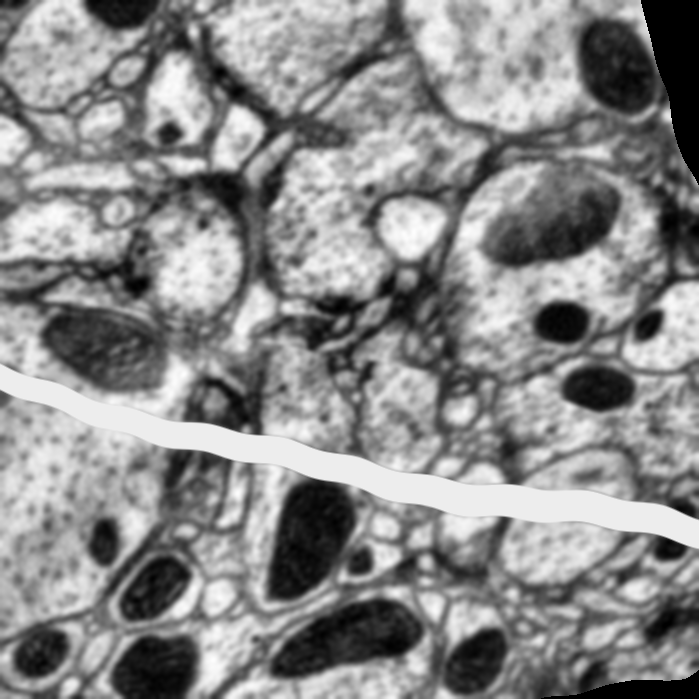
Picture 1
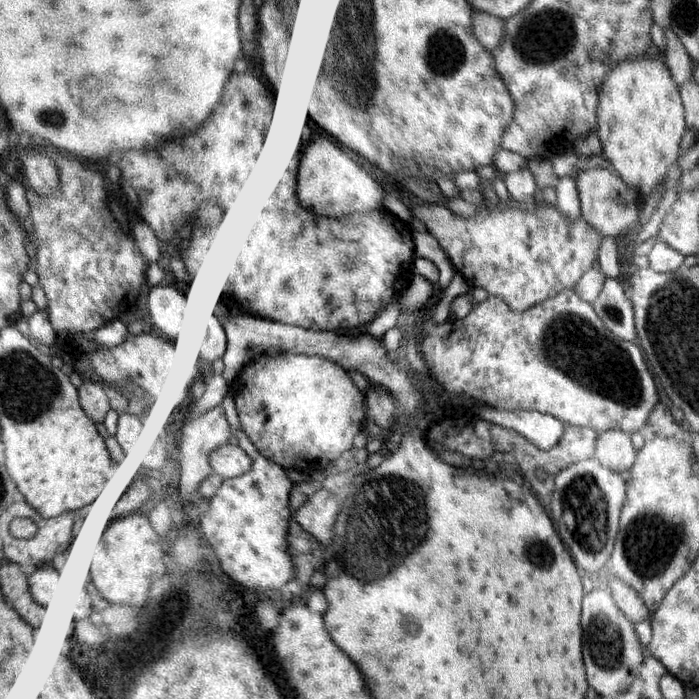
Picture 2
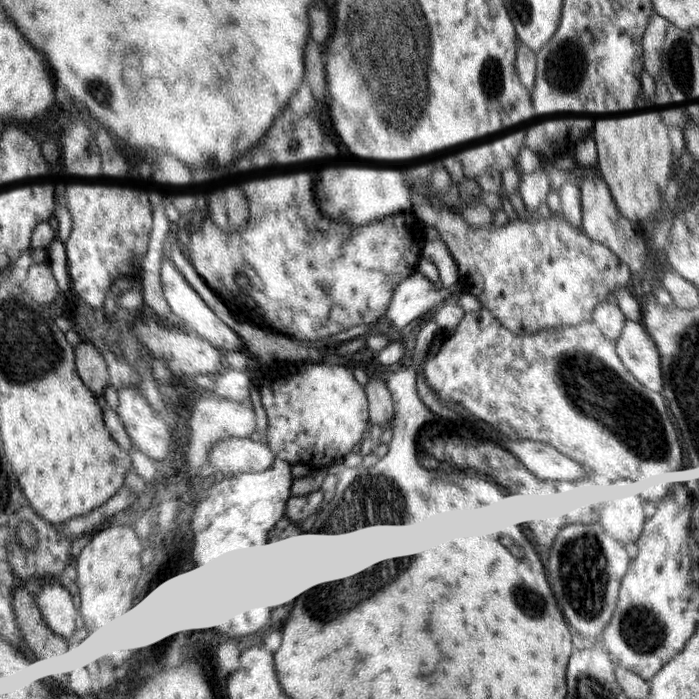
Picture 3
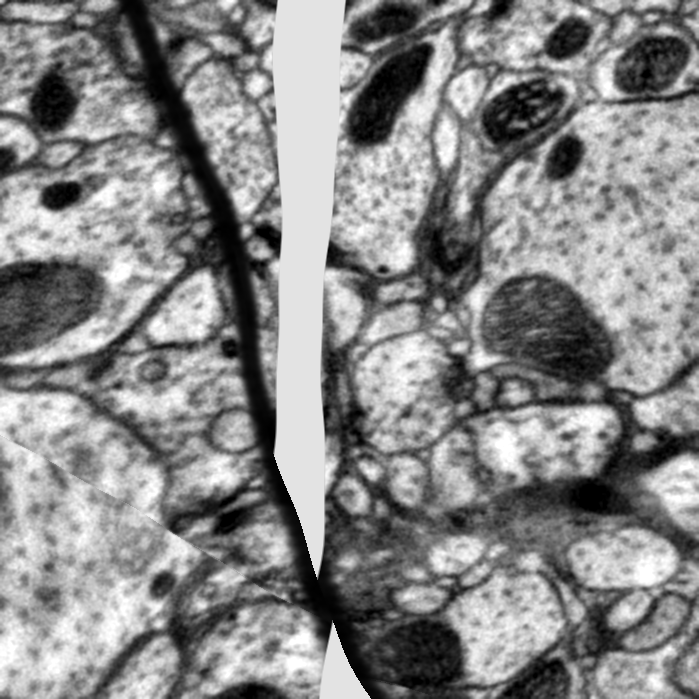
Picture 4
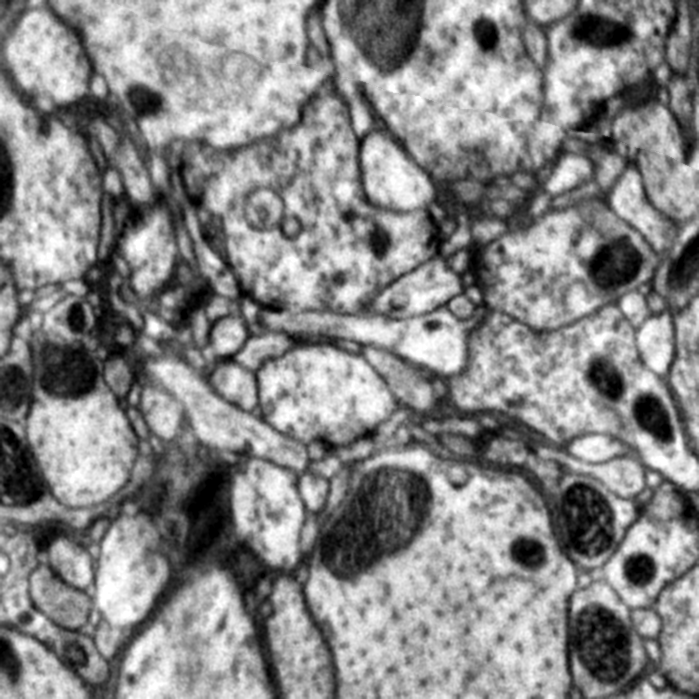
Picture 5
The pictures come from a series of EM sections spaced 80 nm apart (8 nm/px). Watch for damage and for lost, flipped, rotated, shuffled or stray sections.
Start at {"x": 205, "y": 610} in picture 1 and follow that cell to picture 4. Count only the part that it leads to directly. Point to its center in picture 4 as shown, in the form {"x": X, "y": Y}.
{"x": 465, "y": 88}

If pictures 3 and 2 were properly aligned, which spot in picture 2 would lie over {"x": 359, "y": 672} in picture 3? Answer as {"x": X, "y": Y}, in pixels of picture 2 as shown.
{"x": 413, "y": 638}

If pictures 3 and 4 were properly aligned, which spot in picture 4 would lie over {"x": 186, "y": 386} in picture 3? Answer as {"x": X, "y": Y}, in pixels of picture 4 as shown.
{"x": 394, "y": 515}

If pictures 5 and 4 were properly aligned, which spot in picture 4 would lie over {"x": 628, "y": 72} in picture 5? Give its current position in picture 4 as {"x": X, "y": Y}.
{"x": 92, "y": 57}

